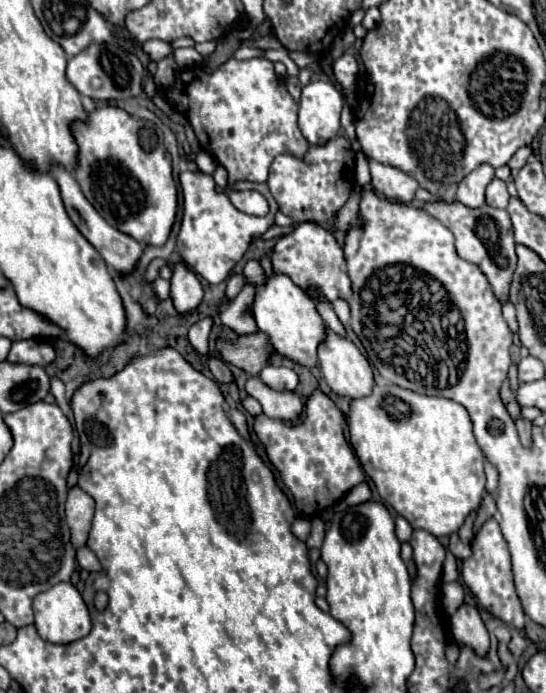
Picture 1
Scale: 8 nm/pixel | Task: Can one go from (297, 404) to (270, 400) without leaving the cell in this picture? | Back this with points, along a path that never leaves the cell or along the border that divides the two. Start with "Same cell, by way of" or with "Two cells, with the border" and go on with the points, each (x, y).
Same cell, by way of (283, 398)

